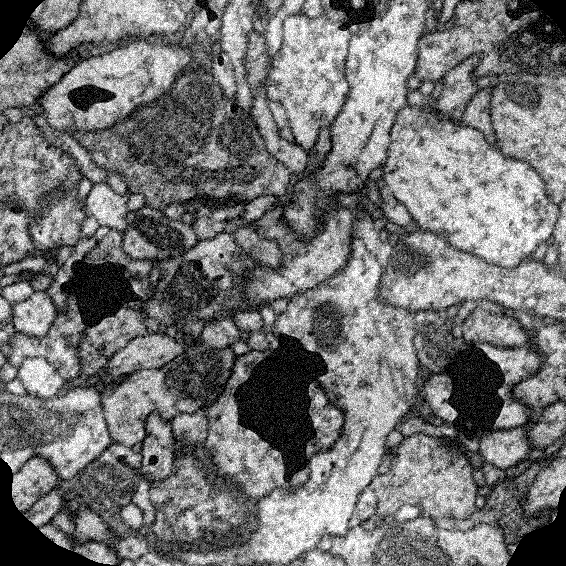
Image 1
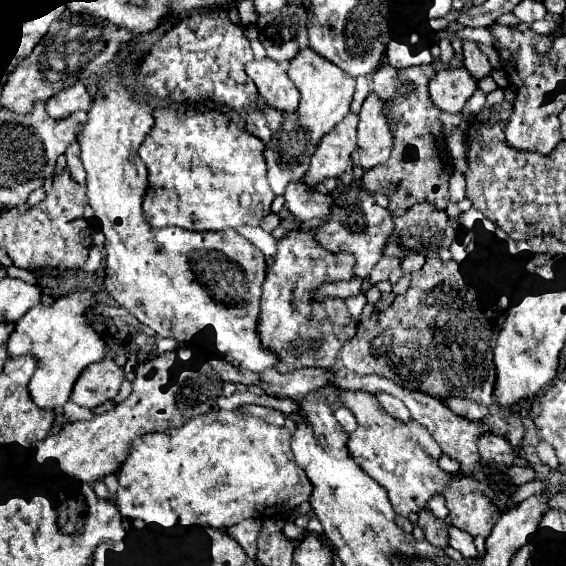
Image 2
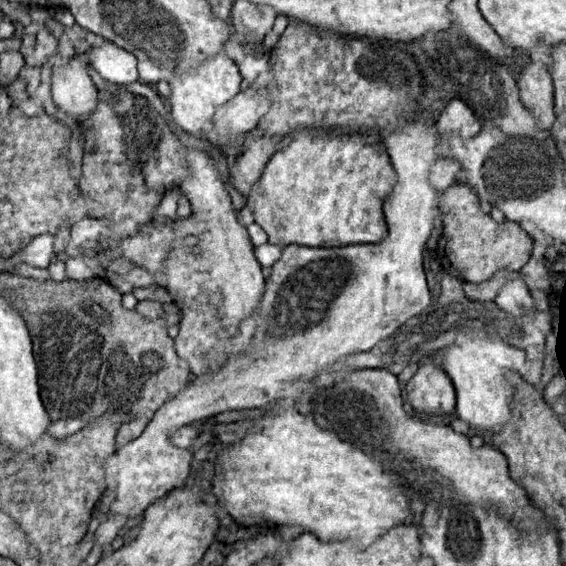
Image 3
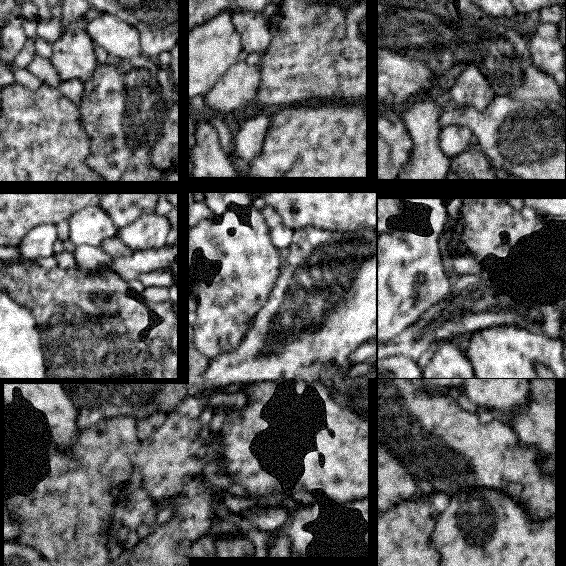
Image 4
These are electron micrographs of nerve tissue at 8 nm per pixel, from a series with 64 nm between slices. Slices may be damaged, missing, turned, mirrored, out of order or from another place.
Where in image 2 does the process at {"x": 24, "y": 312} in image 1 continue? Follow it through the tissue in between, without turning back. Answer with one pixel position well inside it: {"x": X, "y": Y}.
{"x": 449, "y": 90}

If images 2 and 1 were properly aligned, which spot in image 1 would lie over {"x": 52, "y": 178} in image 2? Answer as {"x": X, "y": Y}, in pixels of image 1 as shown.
{"x": 388, "y": 514}

